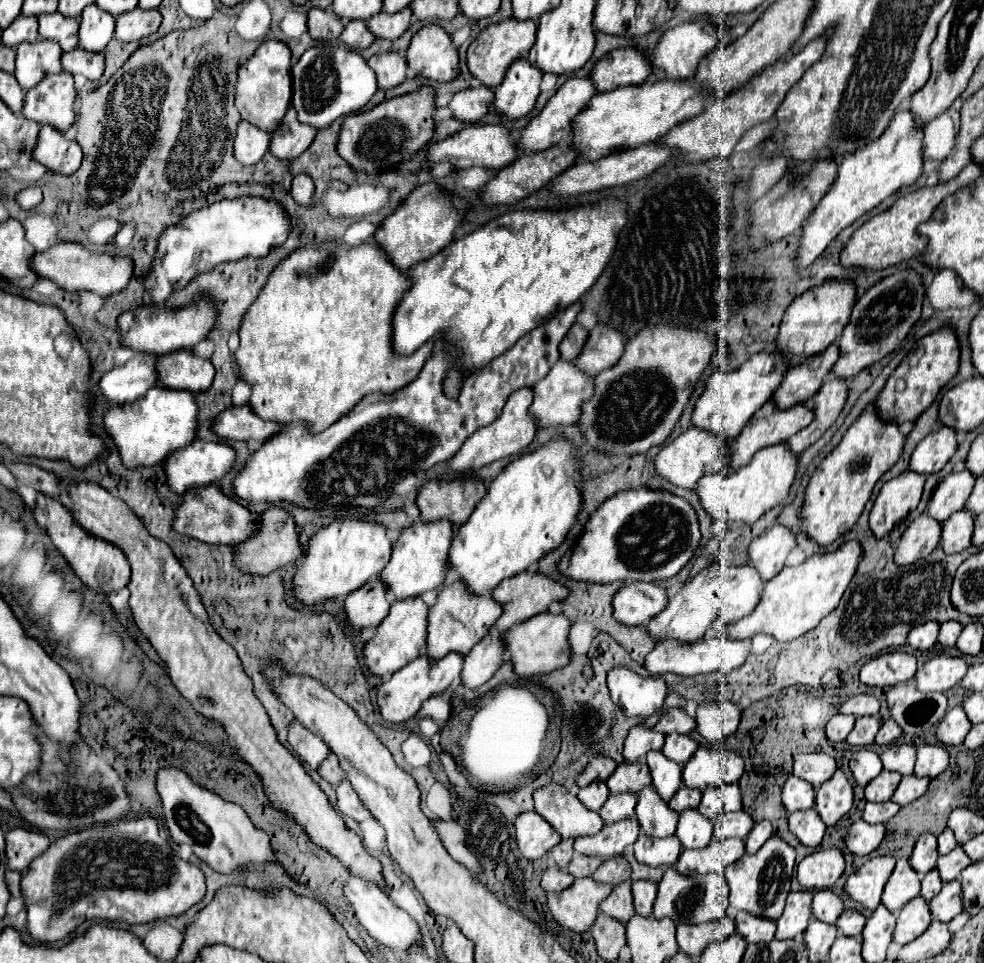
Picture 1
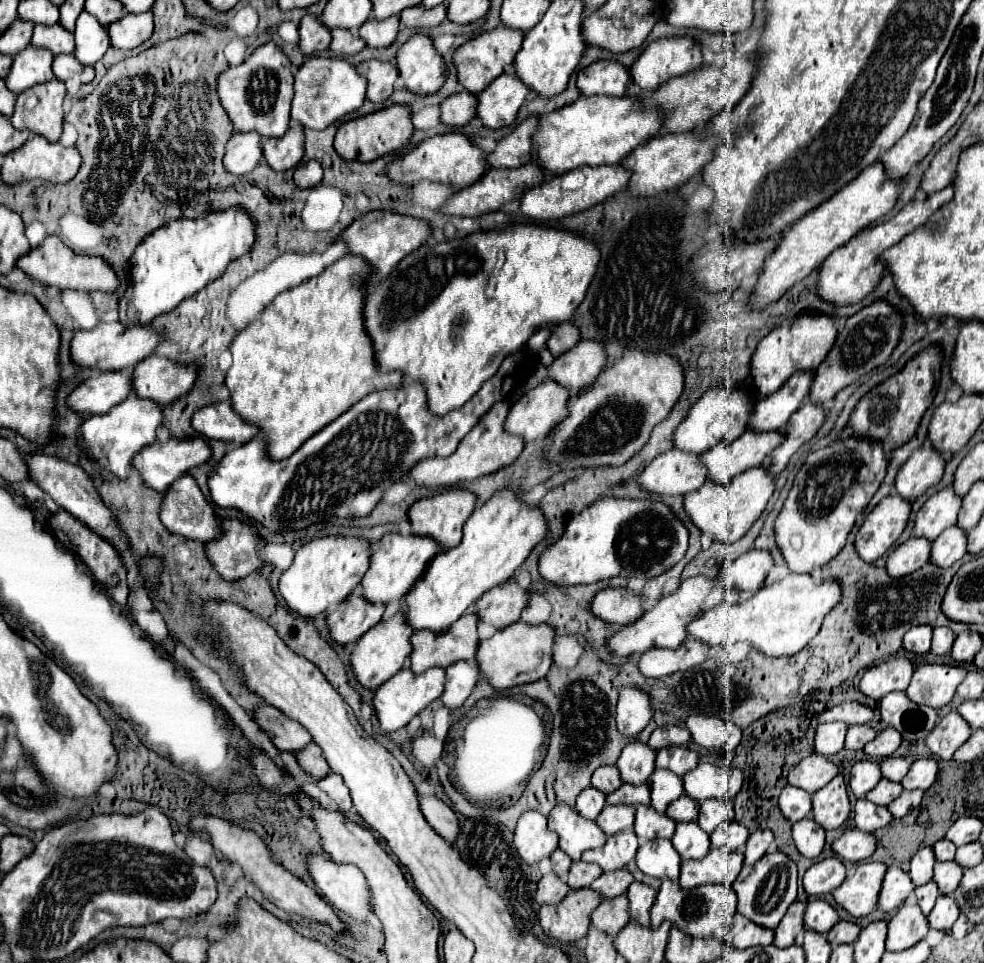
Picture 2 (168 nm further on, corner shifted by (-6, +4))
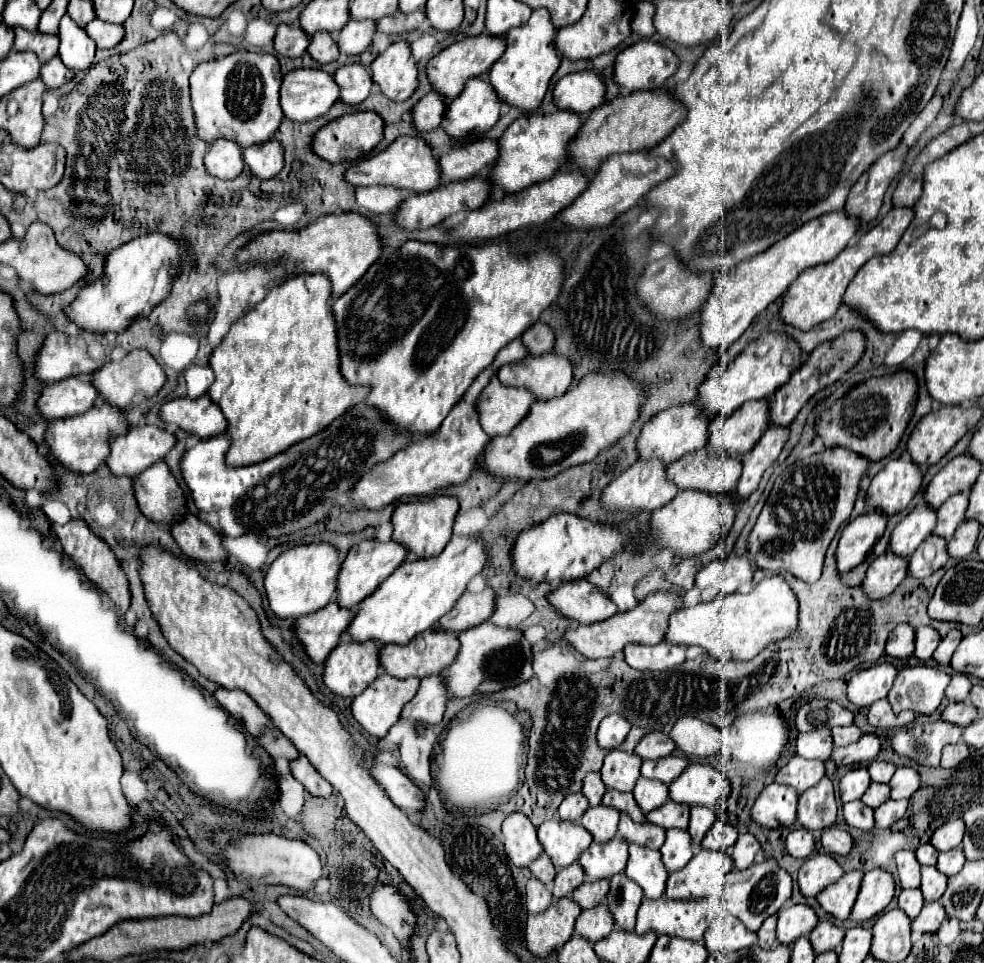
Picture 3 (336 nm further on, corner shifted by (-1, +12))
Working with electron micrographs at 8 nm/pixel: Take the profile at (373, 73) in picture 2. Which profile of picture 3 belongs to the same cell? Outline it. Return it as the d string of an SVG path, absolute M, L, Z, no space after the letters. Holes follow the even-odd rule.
M350 63L340 67L334 73L336 85L340 87L340 99L342 103L348 105L358 105L360 101L364 101L372 89L372 79L370 79L370 69L358 63Z

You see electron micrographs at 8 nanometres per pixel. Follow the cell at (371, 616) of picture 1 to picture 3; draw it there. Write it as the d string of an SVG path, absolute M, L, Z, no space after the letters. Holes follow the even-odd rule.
M330 601L324 609L298 617L292 625L298 643L314 663L324 663L328 653L338 645L340 635L352 621L356 611L342 609L336 601Z

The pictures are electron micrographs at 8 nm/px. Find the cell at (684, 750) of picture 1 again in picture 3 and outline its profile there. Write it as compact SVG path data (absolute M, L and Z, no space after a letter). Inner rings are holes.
M668 755L660 761L644 761L640 773L646 779L656 779L656 781L662 781L662 783L670 785L684 771L686 765L688 765L688 761L684 757Z

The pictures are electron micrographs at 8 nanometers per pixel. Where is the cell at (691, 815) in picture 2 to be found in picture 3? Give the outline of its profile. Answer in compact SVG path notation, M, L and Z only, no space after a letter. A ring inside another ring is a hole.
M664 803L660 809L654 809L652 813L646 815L646 821L652 825L658 825L662 829L686 829L688 827L688 813L690 809L680 805L680 803Z

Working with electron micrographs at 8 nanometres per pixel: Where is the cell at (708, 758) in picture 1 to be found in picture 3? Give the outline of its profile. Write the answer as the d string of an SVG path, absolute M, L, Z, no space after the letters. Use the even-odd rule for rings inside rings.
M700 763L688 765L682 775L668 785L670 799L688 807L714 807L724 791L730 791L730 783L714 767Z

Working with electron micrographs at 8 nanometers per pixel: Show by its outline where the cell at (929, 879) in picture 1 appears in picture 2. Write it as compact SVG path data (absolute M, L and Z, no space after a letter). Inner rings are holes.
M929 881L929 883L921 885L921 887L917 887L917 889L915 889L915 895L917 895L917 903L919 903L921 911L923 911L925 915L929 915L929 911L931 911L933 905L935 905L935 899L937 899L937 895L939 895L937 885L935 885L933 881Z

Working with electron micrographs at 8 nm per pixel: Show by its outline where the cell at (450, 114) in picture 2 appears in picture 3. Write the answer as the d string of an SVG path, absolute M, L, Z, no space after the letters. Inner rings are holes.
M430 91L412 109L414 129L418 133L424 133L424 131L432 131L440 127L440 123L444 121L444 111L446 111L446 99L440 93Z

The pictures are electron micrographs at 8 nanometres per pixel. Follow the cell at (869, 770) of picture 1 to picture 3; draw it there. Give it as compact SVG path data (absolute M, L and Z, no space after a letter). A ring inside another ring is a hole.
M858 767L858 769L852 769L848 771L840 783L838 783L838 789L840 789L840 799L842 803L848 803L848 801L856 801L860 799L866 789L870 787L870 775L866 771L866 767Z

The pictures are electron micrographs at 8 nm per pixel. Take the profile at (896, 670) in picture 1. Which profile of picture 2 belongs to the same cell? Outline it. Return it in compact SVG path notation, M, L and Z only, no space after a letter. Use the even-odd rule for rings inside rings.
M891 657L865 671L859 689L871 697L881 699L891 691L905 691L911 683L915 665L907 657Z

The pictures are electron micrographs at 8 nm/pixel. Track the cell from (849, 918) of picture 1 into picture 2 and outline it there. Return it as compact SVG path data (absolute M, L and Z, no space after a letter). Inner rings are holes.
M839 921L833 925L833 929L827 933L827 939L831 943L853 943L861 933L861 925L851 921Z

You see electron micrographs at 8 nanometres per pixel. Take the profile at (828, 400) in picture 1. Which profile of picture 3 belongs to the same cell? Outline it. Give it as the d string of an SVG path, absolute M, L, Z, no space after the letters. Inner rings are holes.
M772 427L760 437L756 447L748 451L748 455L744 455L742 477L734 489L734 497L738 501L744 501L750 493L756 491L764 471L778 459L786 439L788 439L788 427Z

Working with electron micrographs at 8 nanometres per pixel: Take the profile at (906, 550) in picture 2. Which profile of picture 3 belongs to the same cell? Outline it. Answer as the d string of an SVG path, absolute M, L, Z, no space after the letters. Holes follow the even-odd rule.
M884 553L866 571L866 577L862 581L864 595L868 595L868 599L888 597L902 583L906 571L908 571L908 563L904 561L904 557Z

